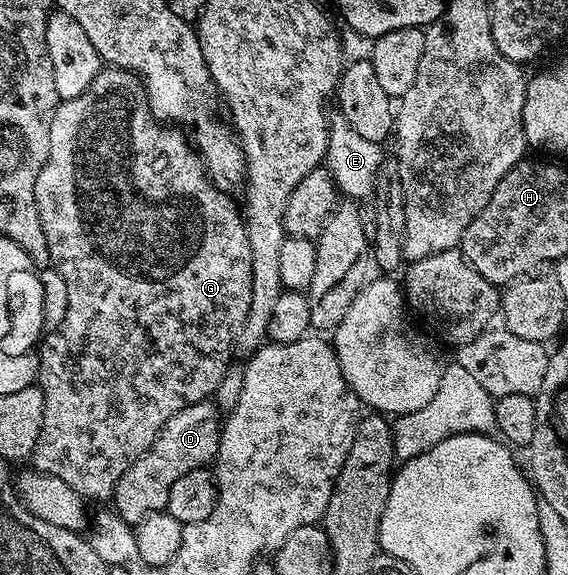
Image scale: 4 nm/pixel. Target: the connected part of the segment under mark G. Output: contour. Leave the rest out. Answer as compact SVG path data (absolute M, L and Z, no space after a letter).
M111 66L101 67L94 82L78 98L61 100L50 122L50 154L38 174L34 198L46 230L46 242L55 268L66 278L66 294L70 297L66 318L48 337L38 344L38 387L44 395L42 430L30 457L35 471L60 478L89 501L111 501L116 494L118 478L150 450L158 434L178 410L194 406L209 399L215 393L218 382L226 374L234 360L236 335L246 322L246 310L250 310L250 238L246 234L244 218L238 204L227 192L220 191L208 178L200 153L190 143L189 137L179 127L165 126L153 116L148 96L140 77L132 72Z

